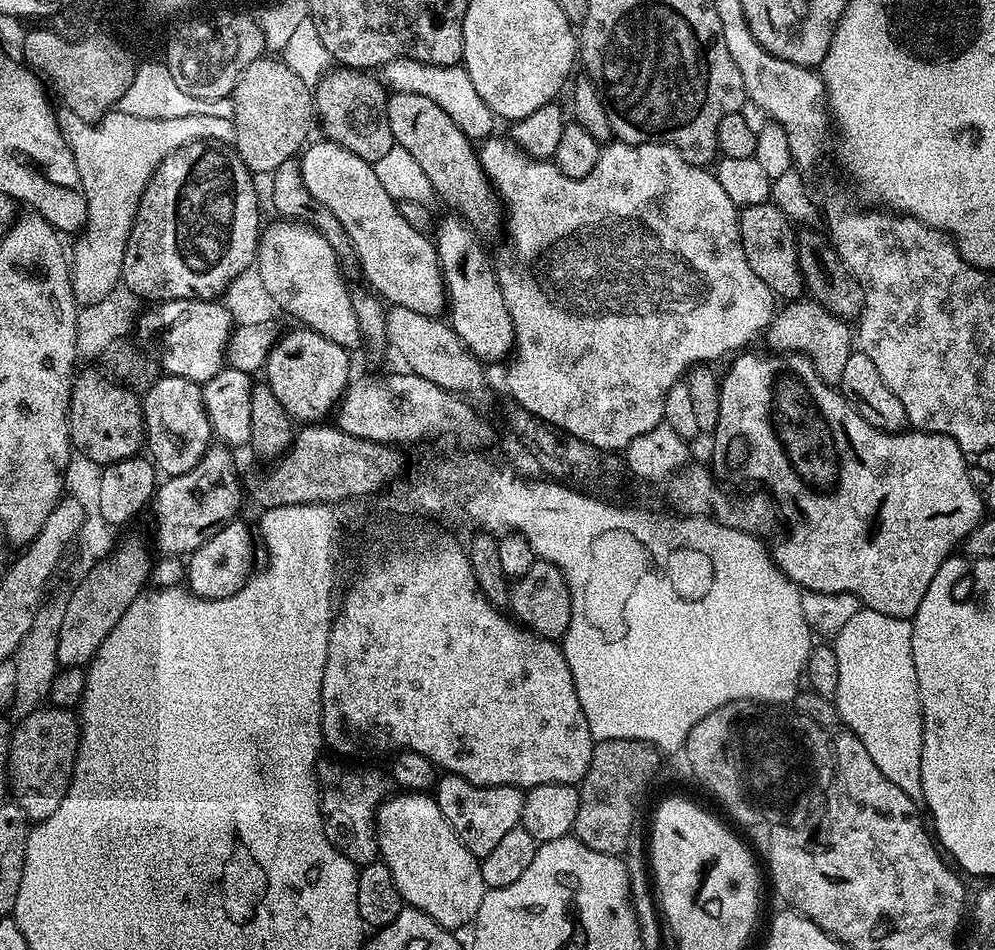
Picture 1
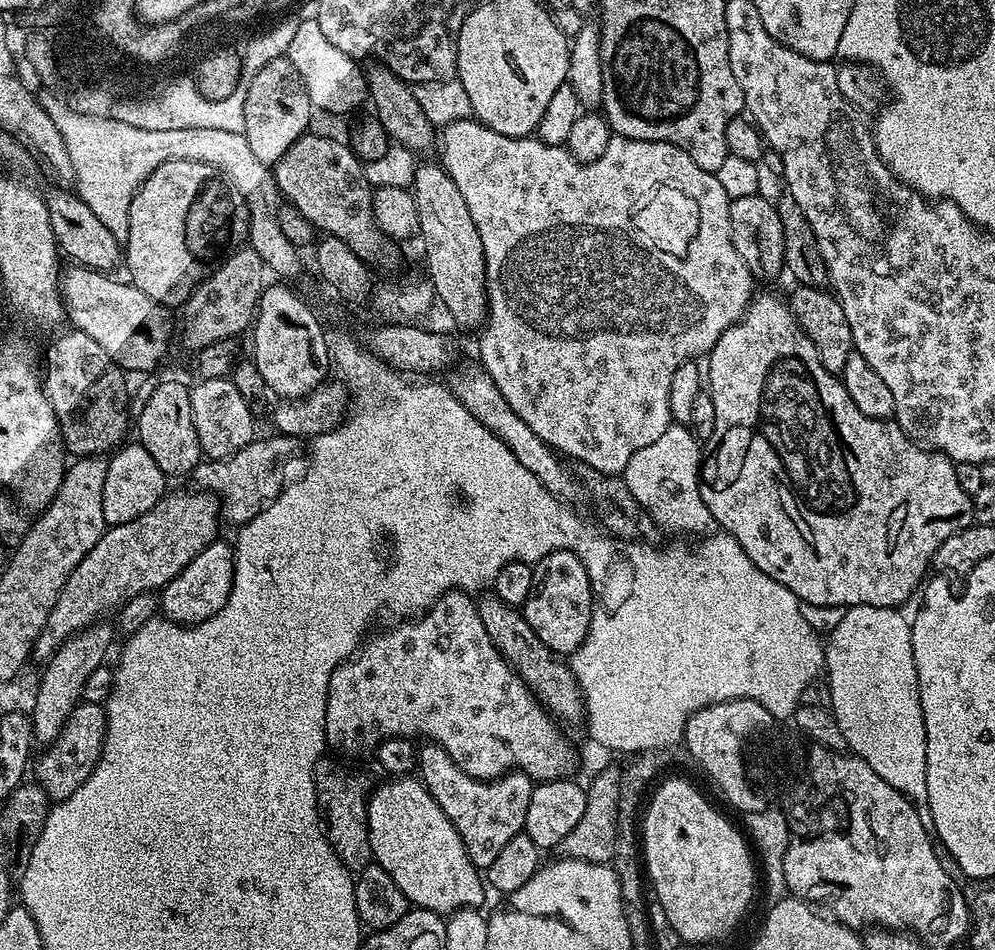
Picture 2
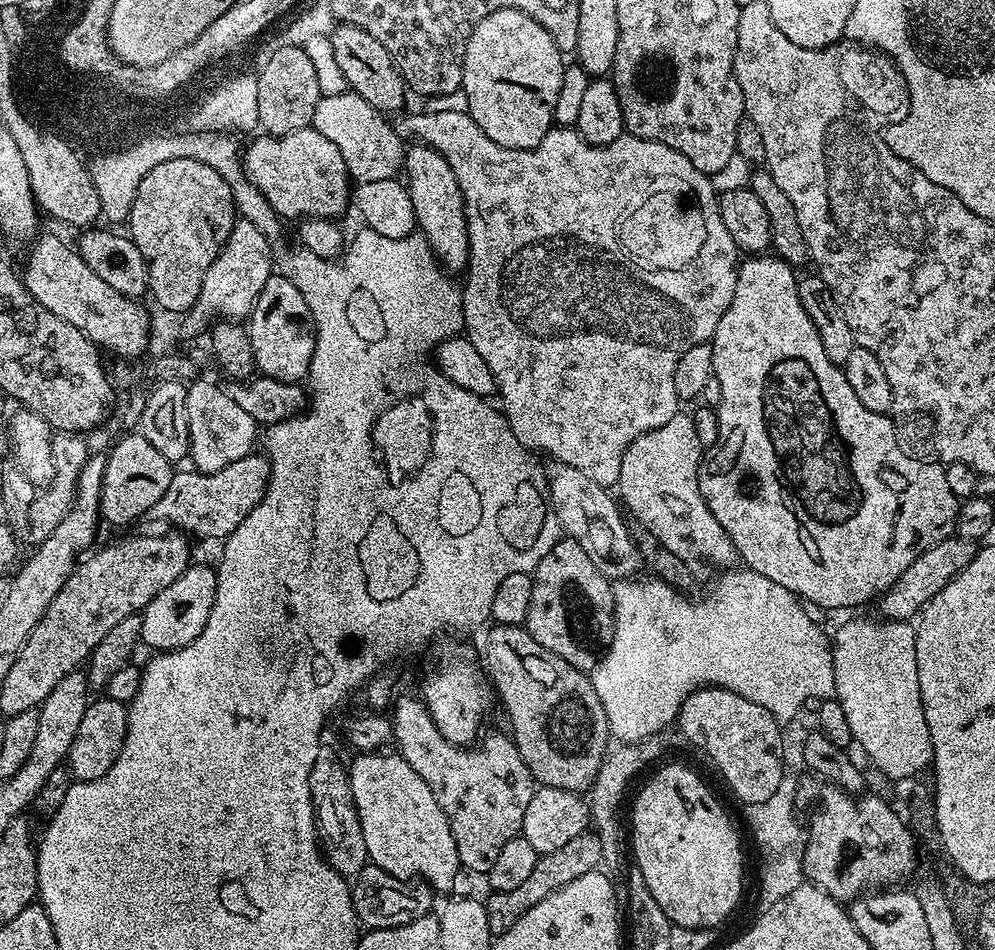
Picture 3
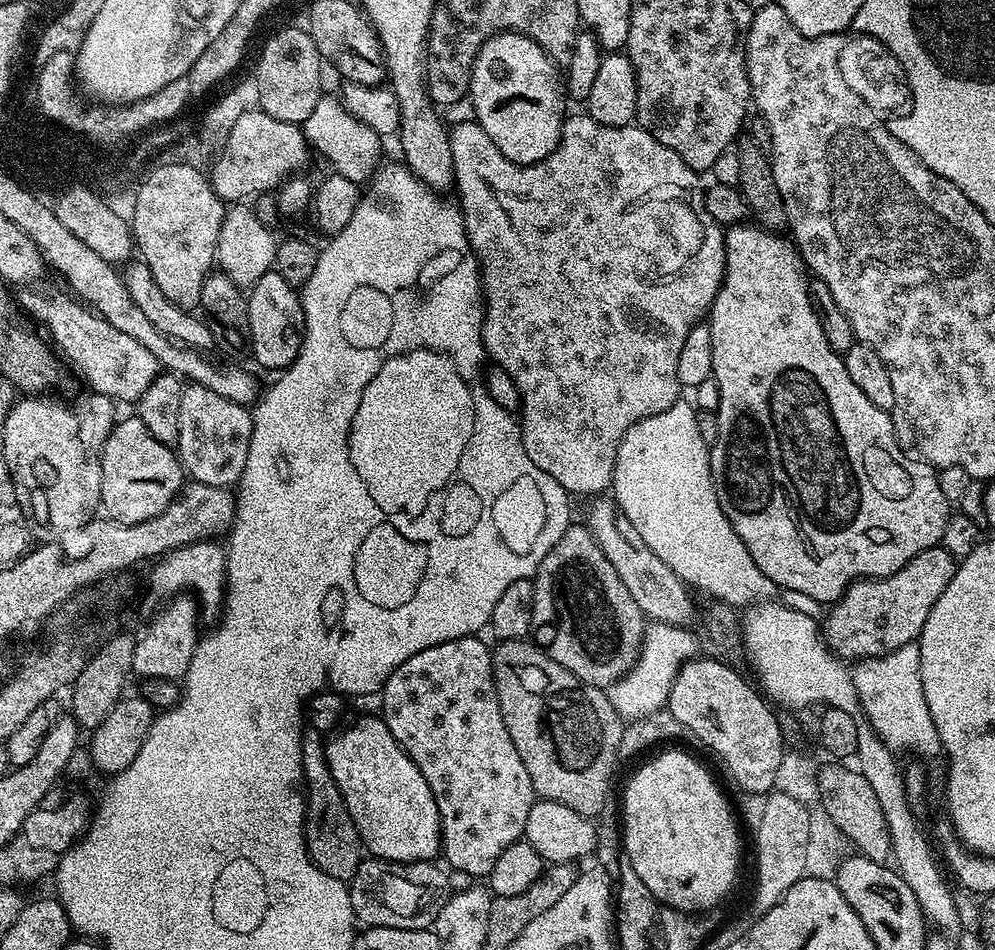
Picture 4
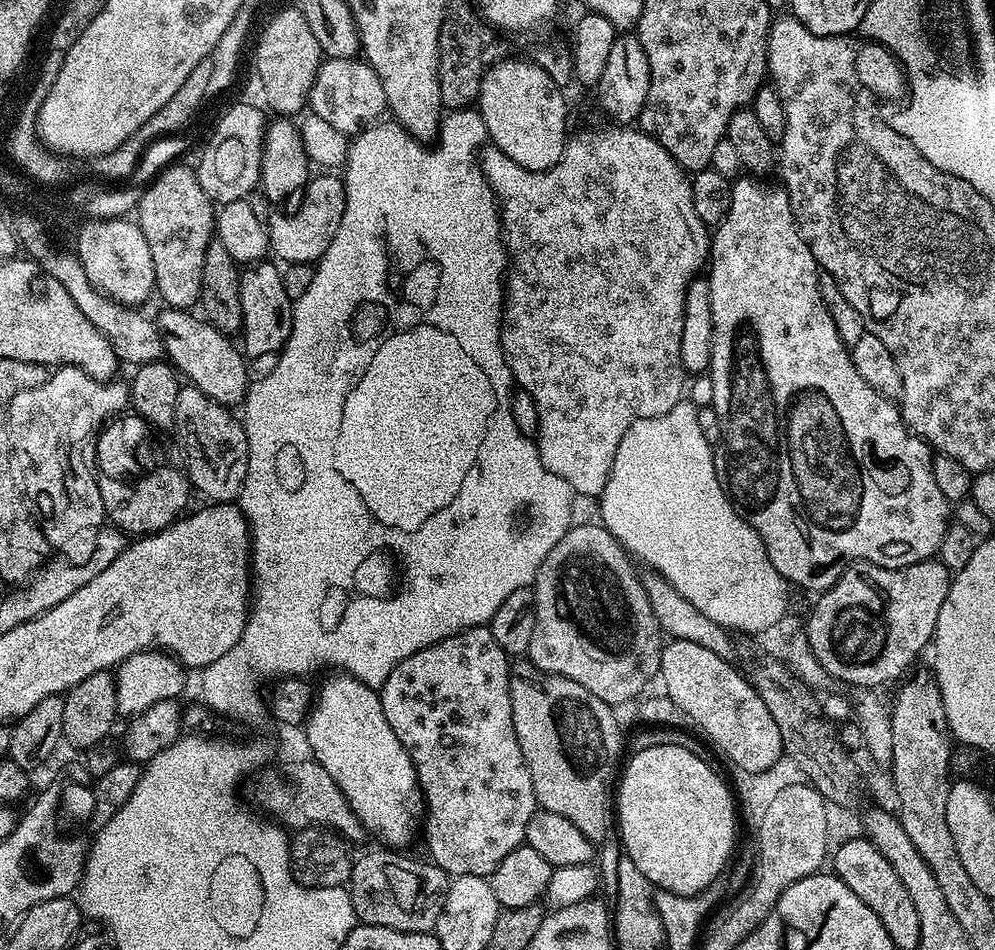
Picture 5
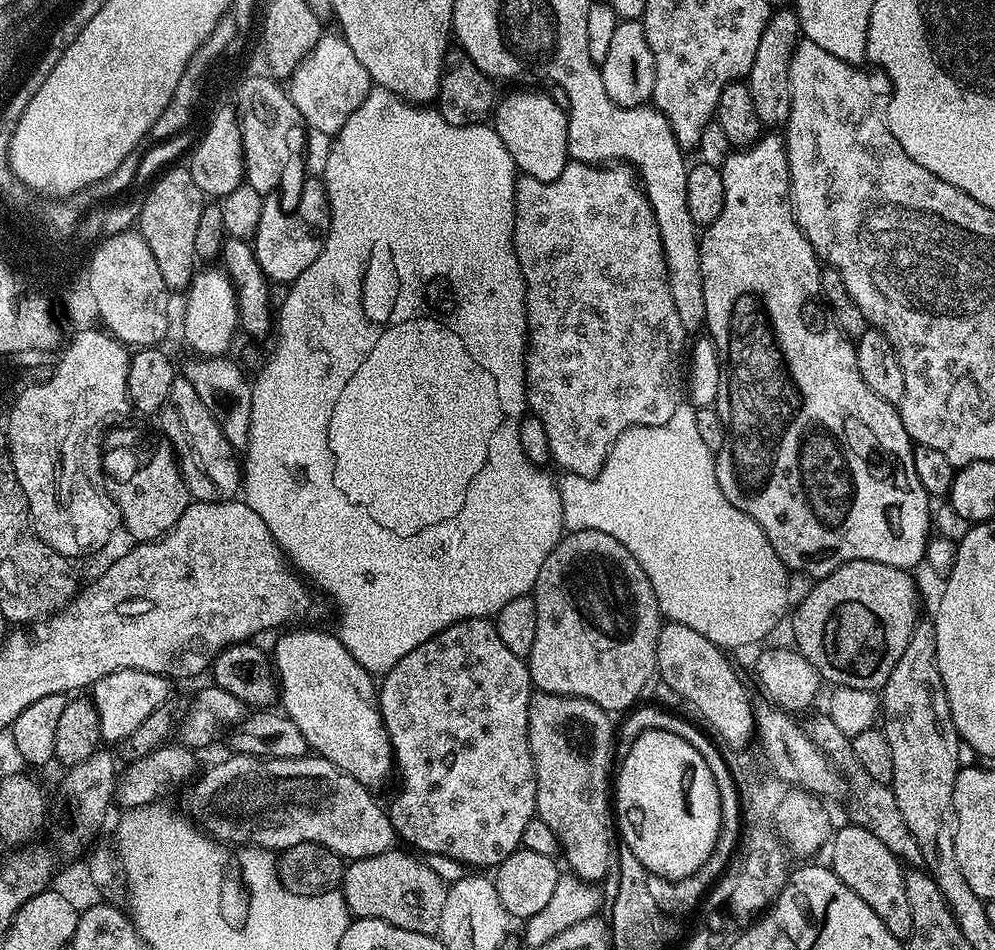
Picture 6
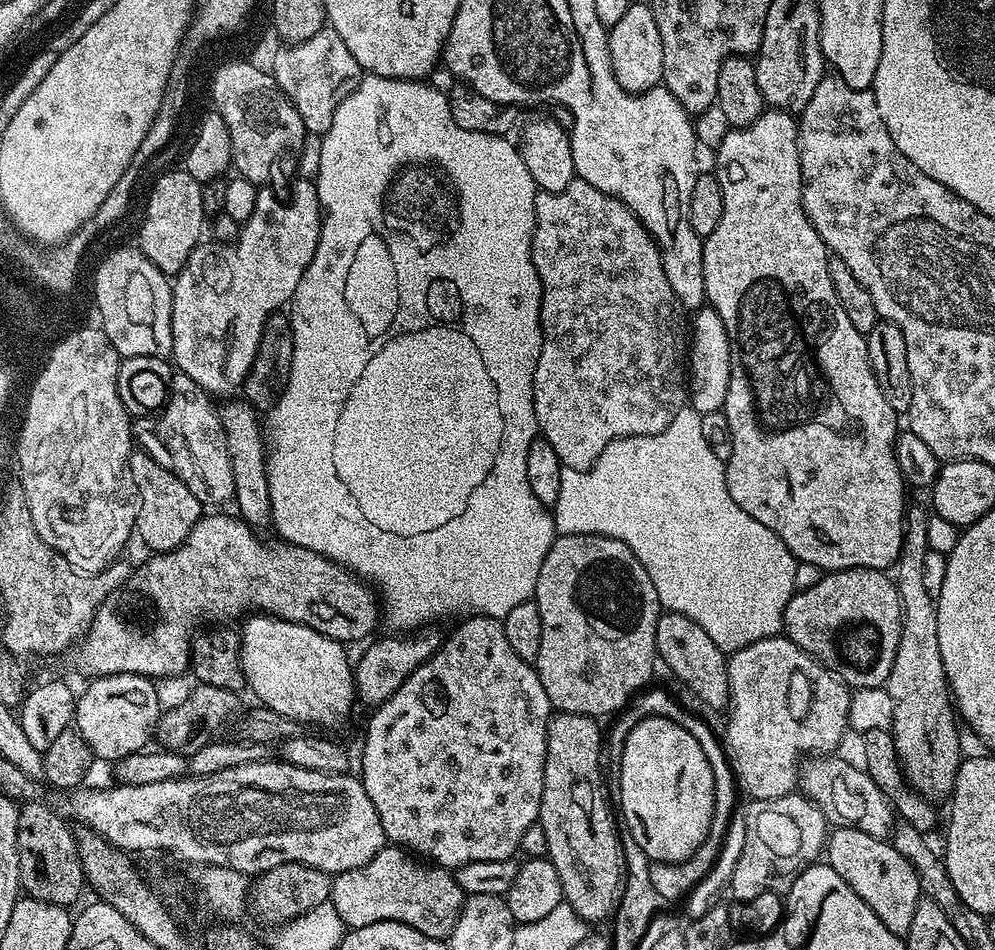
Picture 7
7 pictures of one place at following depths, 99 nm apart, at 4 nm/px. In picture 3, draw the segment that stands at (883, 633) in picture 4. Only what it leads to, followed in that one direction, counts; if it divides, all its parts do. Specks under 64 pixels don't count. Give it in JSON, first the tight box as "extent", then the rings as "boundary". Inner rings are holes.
{"extent":[879,534,977,621],"boundary":[[[955,534],[946,537],[942,542],[930,545],[926,551],[918,554],[918,558],[914,558],[914,562],[910,562],[910,566],[906,566],[906,570],[902,570],[902,578],[898,578],[898,582],[894,582],[894,586],[887,588],[883,596],[879,597],[879,615],[889,620],[911,621],[924,605],[930,602],[930,598],[938,594],[938,590],[942,590],[976,557],[977,551],[977,541]]]}

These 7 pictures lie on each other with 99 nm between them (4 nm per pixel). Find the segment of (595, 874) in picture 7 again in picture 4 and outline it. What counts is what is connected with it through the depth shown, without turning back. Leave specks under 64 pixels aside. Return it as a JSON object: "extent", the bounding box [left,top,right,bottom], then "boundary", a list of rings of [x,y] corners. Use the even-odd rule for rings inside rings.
{"extent":[491,639,625,818],"boundary":[[[531,639],[501,640],[491,649],[492,677],[496,683],[498,706],[502,710],[502,722],[510,730],[510,742],[530,774],[532,791],[541,800],[562,802],[570,810],[589,818],[596,815],[608,804],[612,792],[612,775],[620,760],[619,739],[625,728],[625,721],[614,710],[609,693],[602,688],[581,684],[566,666],[558,666]]]}

